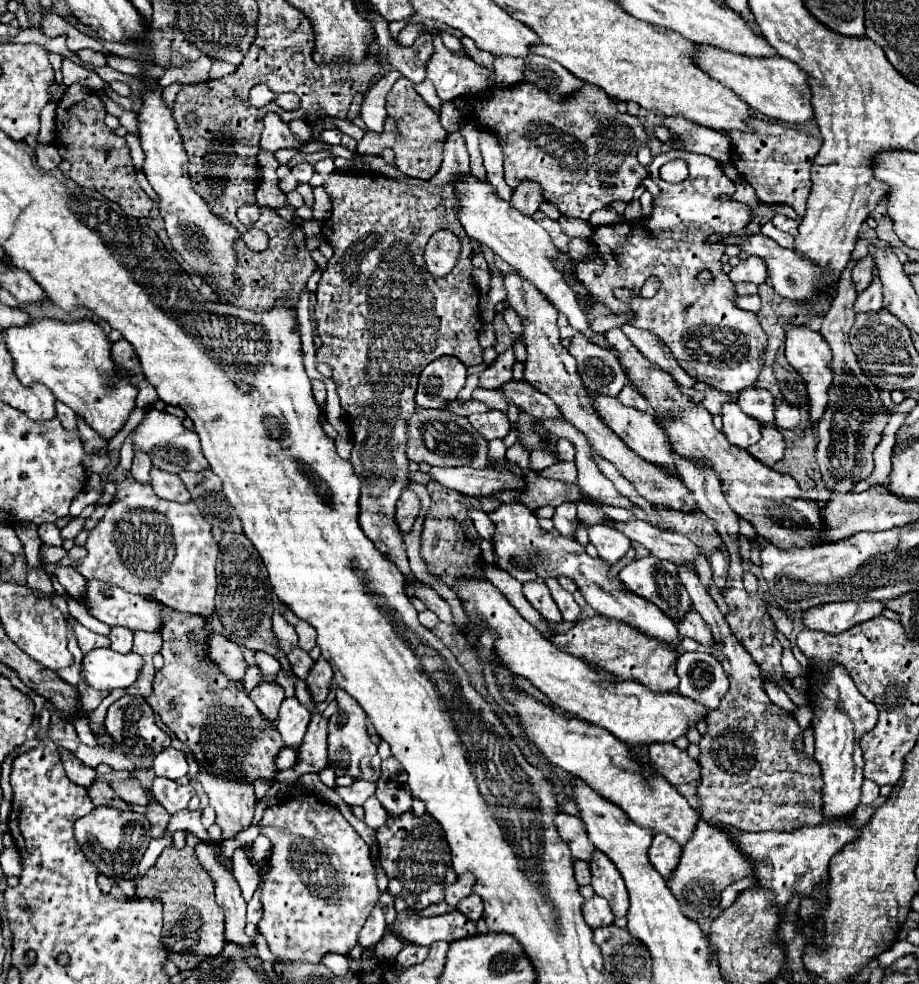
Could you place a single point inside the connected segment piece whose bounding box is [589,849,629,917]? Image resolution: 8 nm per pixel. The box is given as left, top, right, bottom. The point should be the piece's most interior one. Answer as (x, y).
(605, 879)

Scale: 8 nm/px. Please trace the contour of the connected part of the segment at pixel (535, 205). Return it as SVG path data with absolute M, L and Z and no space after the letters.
M523 183L519 185L515 191L513 191L513 197L511 197L511 203L515 203L517 209L521 209L523 213L535 213L539 209L539 205L543 203L543 193L541 193L541 187L533 183Z

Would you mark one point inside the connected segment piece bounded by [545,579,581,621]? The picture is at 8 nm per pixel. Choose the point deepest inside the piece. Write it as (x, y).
(569, 609)

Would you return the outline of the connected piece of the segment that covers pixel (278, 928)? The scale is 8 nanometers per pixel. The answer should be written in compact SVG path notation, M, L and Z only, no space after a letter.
M303 793L297 799L267 809L258 827L260 834L269 837L273 843L269 873L261 891L263 917L259 921L259 929L265 935L271 953L277 959L313 963L319 963L327 953L347 955L357 945L357 935L381 895L369 845L357 835L339 809L317 801L317 795L313 793Z

